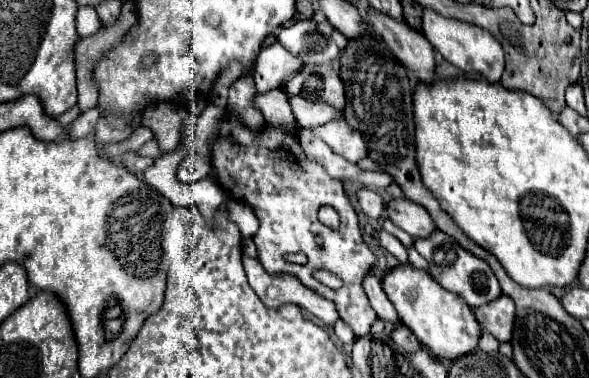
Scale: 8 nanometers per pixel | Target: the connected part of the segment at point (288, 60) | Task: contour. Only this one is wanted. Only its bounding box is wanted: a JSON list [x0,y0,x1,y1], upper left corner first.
[254,41,300,93]

